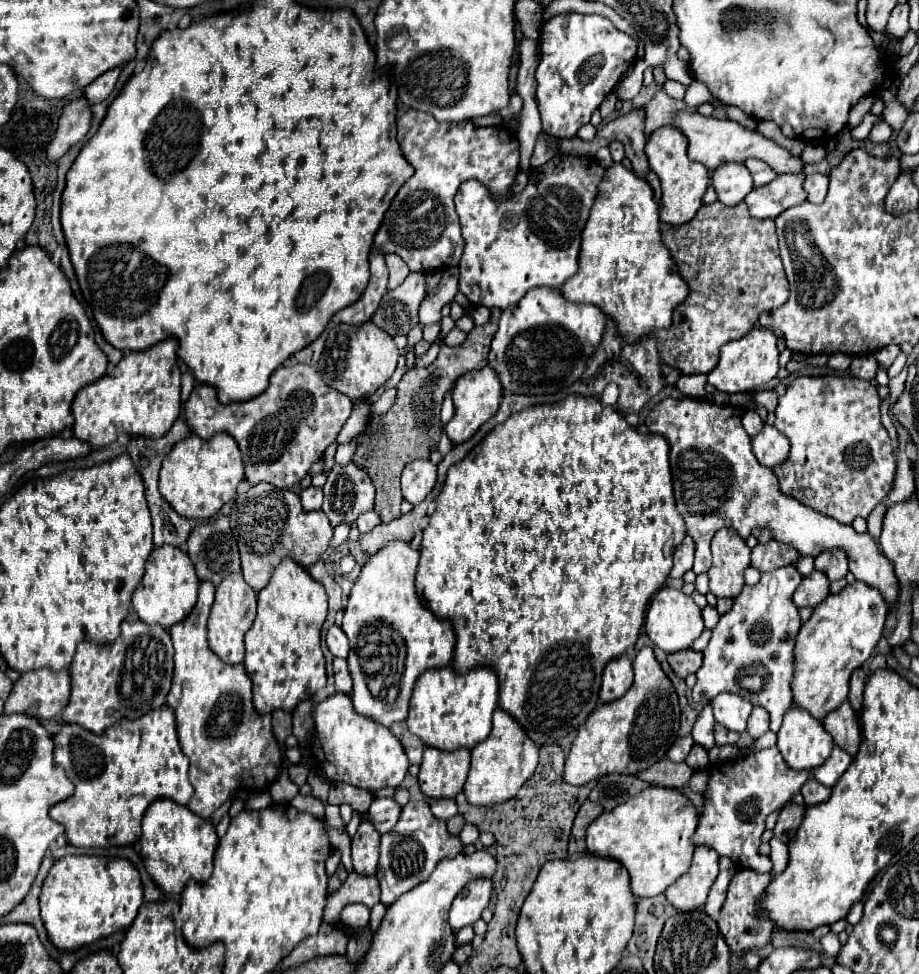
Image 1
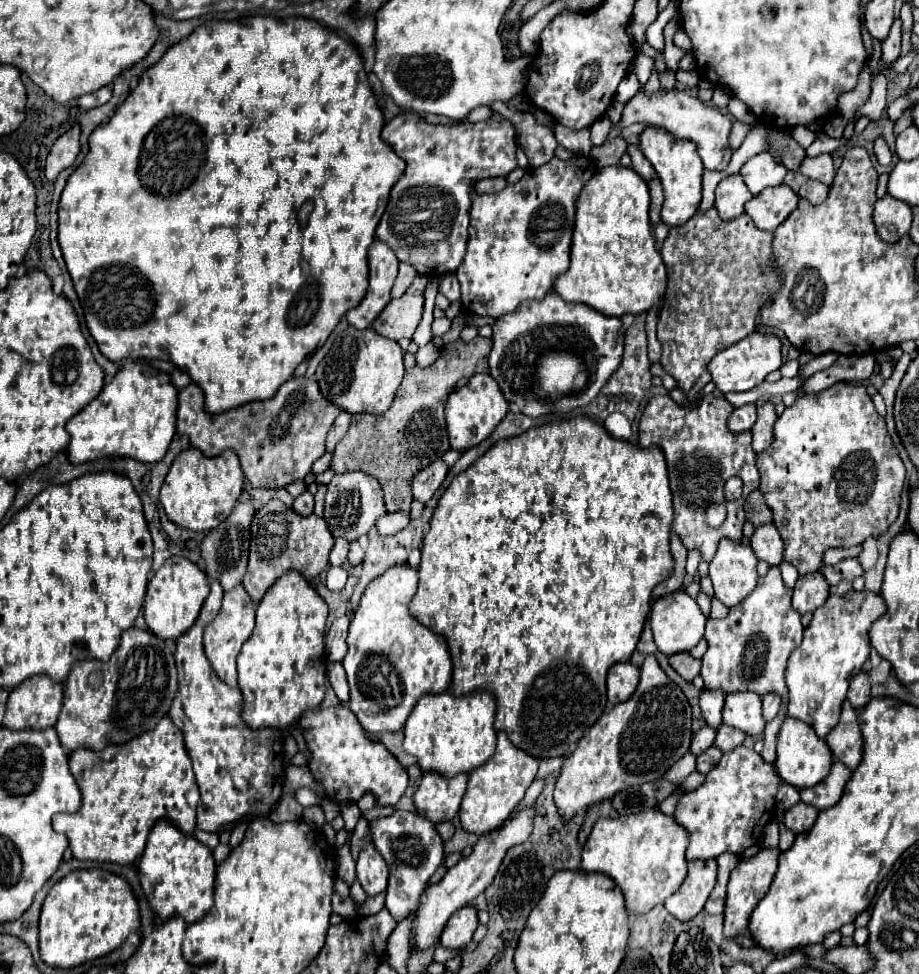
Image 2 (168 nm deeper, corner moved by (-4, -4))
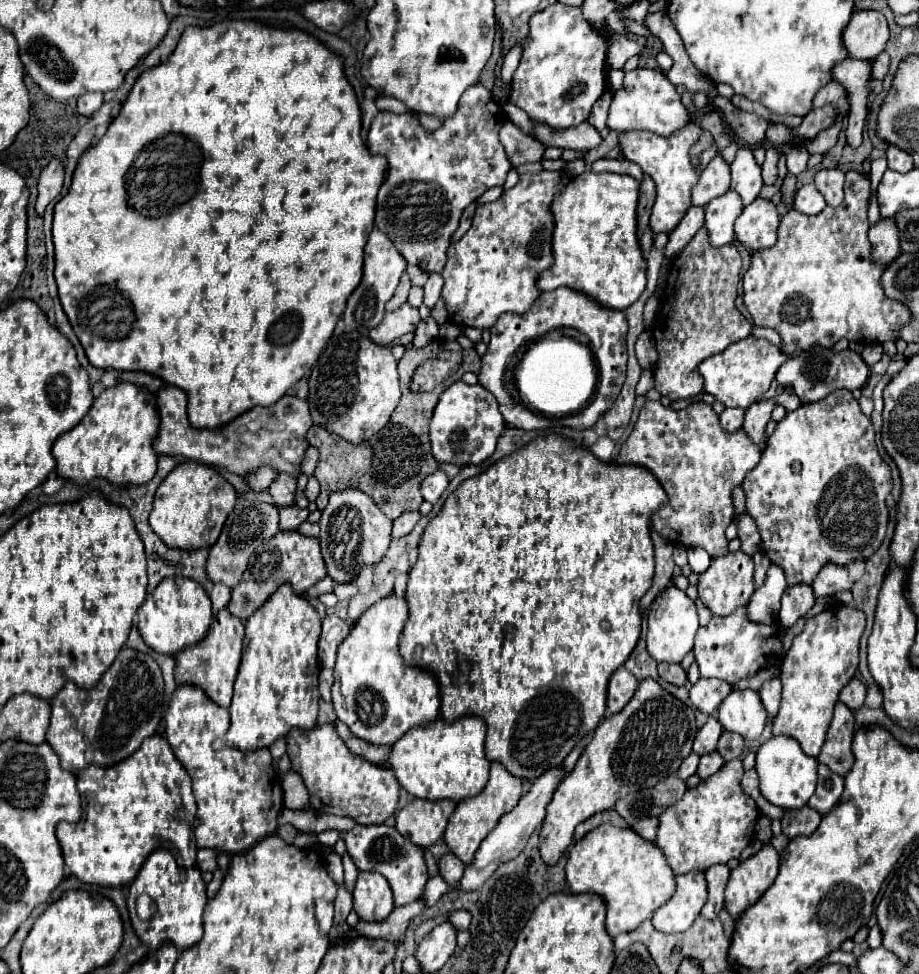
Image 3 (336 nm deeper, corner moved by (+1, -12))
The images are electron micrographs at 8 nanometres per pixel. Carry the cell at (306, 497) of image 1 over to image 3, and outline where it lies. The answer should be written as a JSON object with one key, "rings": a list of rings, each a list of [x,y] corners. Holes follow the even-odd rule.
{"rings":[[[292,506],[292,510],[280,510],[280,530],[298,530],[302,522],[308,518],[308,508]]]}

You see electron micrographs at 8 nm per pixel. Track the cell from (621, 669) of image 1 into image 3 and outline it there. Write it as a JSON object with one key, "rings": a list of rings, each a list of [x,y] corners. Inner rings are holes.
{"rings":[[[618,668],[608,684],[608,714],[616,714],[620,712],[630,698],[634,696],[638,688],[638,680],[632,672],[628,672],[626,668]]]}

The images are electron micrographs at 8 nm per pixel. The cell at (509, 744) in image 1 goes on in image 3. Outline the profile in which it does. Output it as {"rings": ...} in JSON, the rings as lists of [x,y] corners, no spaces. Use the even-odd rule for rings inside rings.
{"rings":[[[492,764],[490,780],[488,780],[486,788],[482,790],[482,794],[462,800],[456,806],[454,814],[450,816],[450,822],[448,822],[446,832],[444,832],[444,842],[446,842],[448,850],[456,858],[460,858],[464,864],[470,864],[474,860],[474,854],[480,848],[482,840],[494,830],[496,822],[518,804],[520,794],[522,794],[522,780],[512,778],[500,764]]]}

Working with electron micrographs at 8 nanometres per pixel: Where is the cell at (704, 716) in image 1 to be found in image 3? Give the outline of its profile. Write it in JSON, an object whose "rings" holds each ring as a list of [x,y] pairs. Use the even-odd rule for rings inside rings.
{"rings":[[[700,678],[690,688],[690,700],[698,710],[702,710],[706,714],[712,714],[730,692],[732,692],[732,688],[724,680]]]}

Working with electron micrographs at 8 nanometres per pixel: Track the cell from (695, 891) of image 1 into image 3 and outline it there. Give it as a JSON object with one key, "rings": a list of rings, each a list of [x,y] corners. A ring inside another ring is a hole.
{"rings":[[[692,870],[676,876],[676,892],[668,904],[660,906],[650,922],[658,932],[684,932],[692,926],[702,906],[706,904],[706,878],[704,872]]]}

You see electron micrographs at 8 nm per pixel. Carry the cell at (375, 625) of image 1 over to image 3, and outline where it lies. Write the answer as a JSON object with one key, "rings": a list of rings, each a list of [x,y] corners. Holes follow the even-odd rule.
{"rings":[[[394,594],[370,606],[340,644],[334,666],[332,704],[338,720],[346,722],[354,736],[378,746],[392,746],[408,730],[430,724],[440,714],[436,678],[426,670],[404,666],[400,660],[398,638],[406,624],[406,616],[406,600]]]}

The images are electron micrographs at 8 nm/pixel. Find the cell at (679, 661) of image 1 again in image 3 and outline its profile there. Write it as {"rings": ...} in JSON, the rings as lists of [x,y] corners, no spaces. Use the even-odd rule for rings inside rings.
{"rings":[[[658,664],[658,674],[662,680],[674,684],[674,686],[684,686],[688,682],[686,678],[686,672],[682,670],[680,664]]]}

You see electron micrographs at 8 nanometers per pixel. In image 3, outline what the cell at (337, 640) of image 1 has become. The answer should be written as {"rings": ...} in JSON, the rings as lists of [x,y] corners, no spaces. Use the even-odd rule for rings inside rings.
{"rings":[[[330,614],[324,618],[322,634],[320,634],[320,642],[318,642],[318,660],[322,666],[334,668],[338,646],[348,636],[348,632],[350,632],[350,626],[340,616]]]}

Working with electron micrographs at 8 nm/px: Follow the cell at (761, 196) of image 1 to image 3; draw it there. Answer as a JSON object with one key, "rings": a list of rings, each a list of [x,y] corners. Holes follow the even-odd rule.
{"rings":[[[756,198],[736,220],[736,238],[744,250],[754,254],[758,250],[770,248],[776,242],[778,224],[780,218],[776,212],[776,204]]]}

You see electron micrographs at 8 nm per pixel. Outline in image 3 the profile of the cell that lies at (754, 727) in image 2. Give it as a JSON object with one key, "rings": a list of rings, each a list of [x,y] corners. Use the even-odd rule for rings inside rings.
{"rings":[[[732,690],[718,708],[718,718],[728,732],[740,734],[744,740],[756,740],[766,724],[766,710],[756,690]]]}

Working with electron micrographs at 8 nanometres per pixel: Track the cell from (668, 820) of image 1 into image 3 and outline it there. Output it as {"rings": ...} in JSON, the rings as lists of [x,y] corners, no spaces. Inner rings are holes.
{"rings":[[[598,826],[580,838],[566,862],[566,882],[572,894],[598,894],[606,904],[606,932],[616,938],[622,932],[632,932],[654,910],[666,904],[674,890],[674,872],[668,866],[662,850],[654,842],[642,840],[634,830],[620,830],[616,826]]]}

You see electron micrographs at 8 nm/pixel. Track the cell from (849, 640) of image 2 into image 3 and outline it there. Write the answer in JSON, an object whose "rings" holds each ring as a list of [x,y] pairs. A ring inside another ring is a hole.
{"rings":[[[834,606],[806,620],[804,630],[794,636],[788,654],[782,660],[782,702],[772,720],[774,736],[798,740],[804,754],[818,756],[832,720],[832,710],[840,690],[854,678],[858,668],[858,646],[864,634],[866,618],[854,606]]]}

